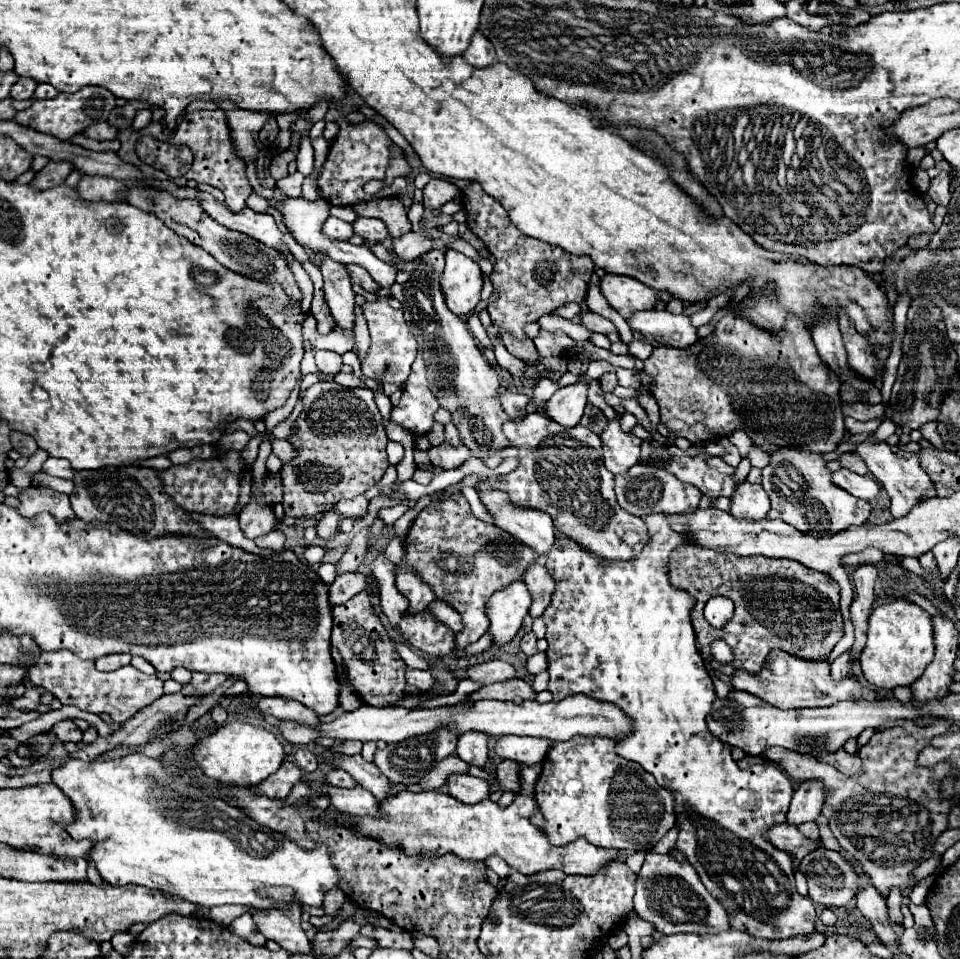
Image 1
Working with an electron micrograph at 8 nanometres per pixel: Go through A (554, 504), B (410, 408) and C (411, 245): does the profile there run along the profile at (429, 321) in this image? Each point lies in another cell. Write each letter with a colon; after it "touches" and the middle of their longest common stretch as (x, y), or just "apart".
A: touches (503, 432)
B: touches (429, 377)
C: touches (423, 254)

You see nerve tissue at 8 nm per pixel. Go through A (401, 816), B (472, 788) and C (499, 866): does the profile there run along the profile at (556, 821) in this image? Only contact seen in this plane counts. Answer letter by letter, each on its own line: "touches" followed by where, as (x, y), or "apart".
A: touches (577, 838)
B: apart
C: apart

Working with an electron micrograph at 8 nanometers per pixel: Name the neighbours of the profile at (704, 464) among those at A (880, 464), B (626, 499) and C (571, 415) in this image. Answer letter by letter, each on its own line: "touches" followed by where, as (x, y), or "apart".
A: apart
B: touches (672, 475)
C: apart

